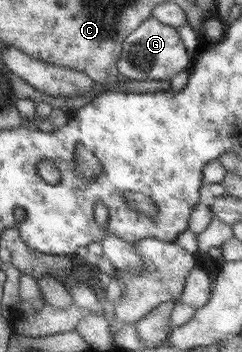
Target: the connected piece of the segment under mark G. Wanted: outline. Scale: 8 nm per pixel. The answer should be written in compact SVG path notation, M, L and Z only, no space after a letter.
M150 16L125 38L118 64L124 79L164 80L180 74L184 69L192 69L194 58L186 51L176 28Z

